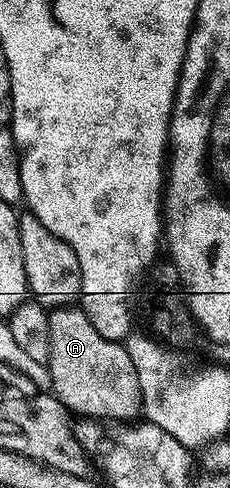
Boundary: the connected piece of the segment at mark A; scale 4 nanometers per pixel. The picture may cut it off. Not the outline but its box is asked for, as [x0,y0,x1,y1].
[48,306,141,421]

